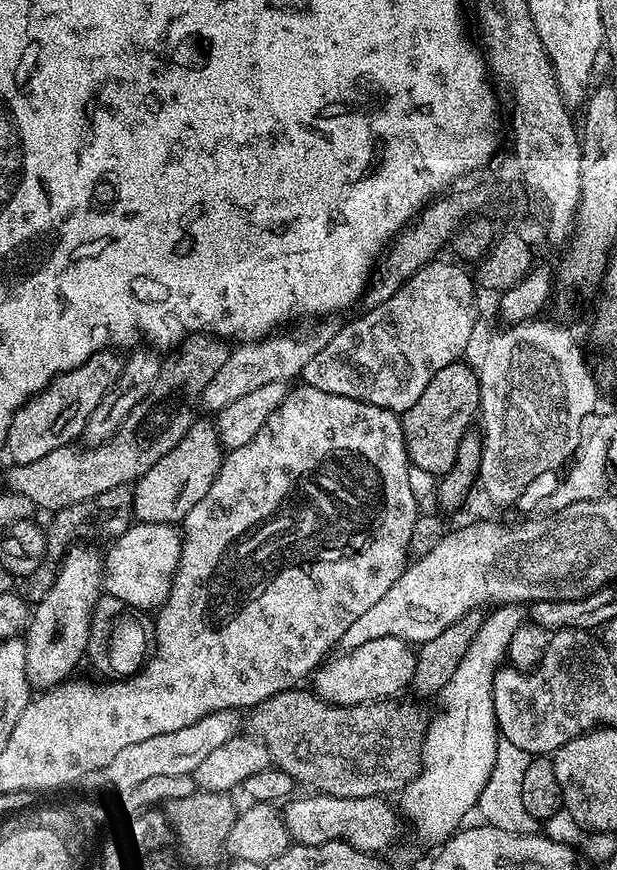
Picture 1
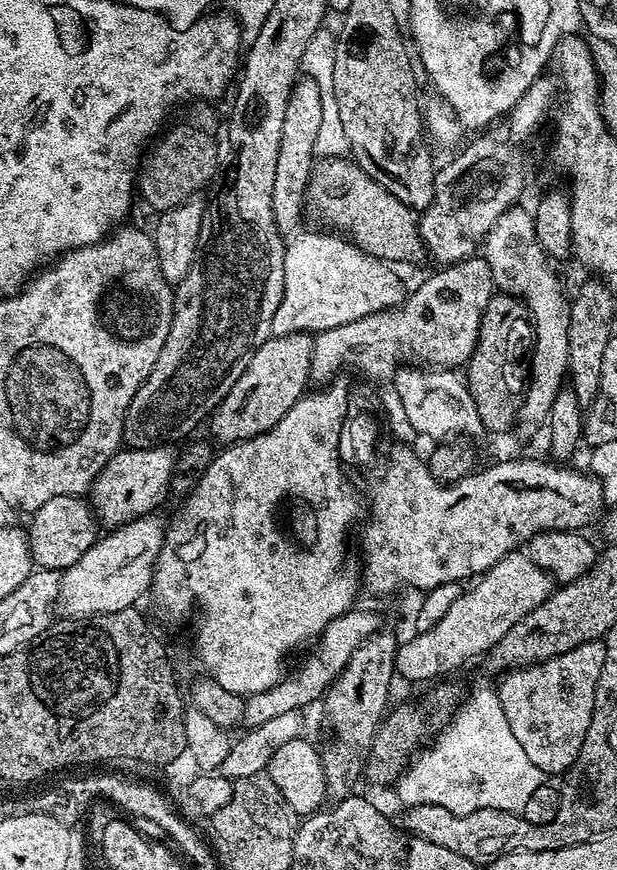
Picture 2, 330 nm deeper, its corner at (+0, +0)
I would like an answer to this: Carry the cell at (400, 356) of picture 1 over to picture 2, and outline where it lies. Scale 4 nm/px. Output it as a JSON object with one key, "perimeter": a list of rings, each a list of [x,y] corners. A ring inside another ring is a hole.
{"perimeter":[[[303,232],[293,235],[284,250],[284,293],[282,302],[278,302],[278,310],[274,310],[273,336],[289,336],[291,332],[319,334],[334,326],[346,326],[346,322],[354,322],[363,316],[372,316],[375,312],[395,310],[404,303],[406,287],[391,263],[369,256],[343,235]]]}

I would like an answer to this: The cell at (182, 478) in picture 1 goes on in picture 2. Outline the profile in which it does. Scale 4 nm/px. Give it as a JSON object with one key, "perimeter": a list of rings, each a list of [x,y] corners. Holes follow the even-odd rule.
{"perimeter":[[[291,332],[289,336],[271,335],[266,342],[262,342],[262,346],[258,346],[254,358],[250,358],[250,366],[246,366],[242,378],[238,378],[238,382],[234,382],[230,394],[226,394],[226,398],[210,417],[212,432],[221,440],[221,445],[227,446],[238,444],[242,440],[249,440],[270,430],[278,422],[282,422],[282,418],[290,410],[290,406],[294,406],[294,402],[298,402],[309,387],[307,384],[310,384],[312,380],[313,354],[314,339],[306,332]]]}

